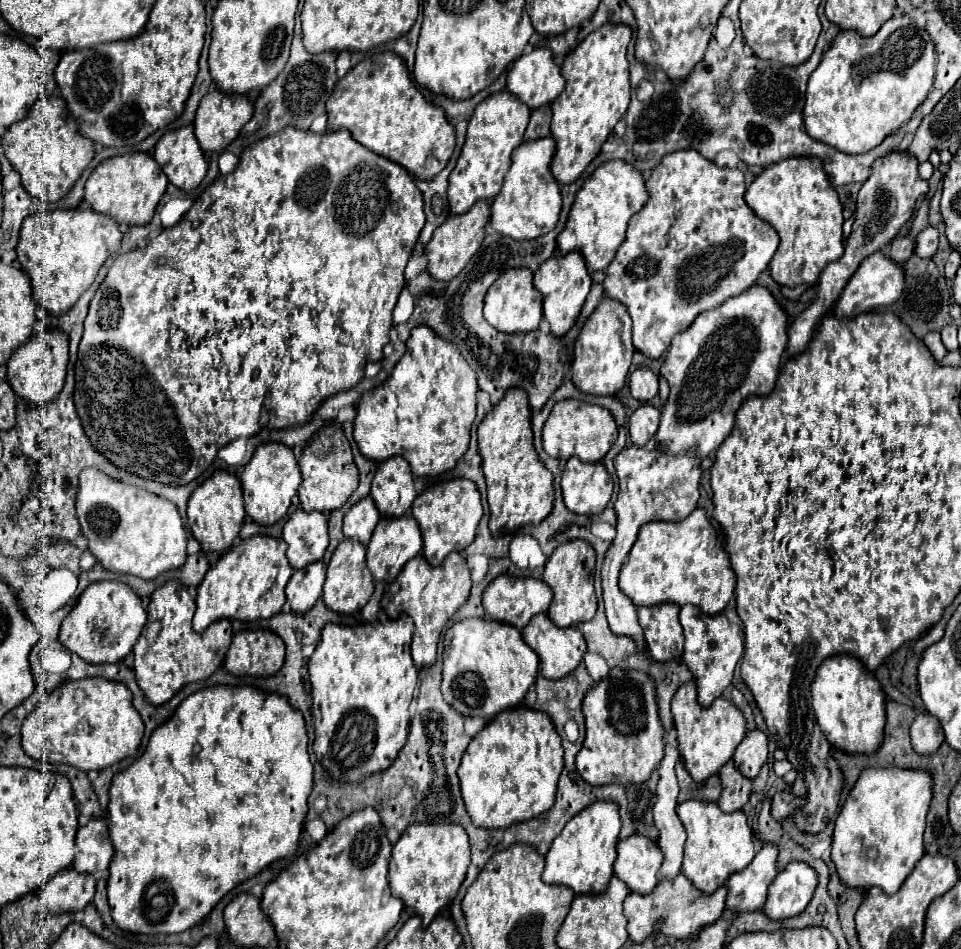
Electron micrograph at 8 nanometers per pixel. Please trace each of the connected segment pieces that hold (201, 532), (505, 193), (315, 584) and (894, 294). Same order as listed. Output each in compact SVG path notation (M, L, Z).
M226 470L214 472L212 478L202 482L188 500L188 524L194 538L202 544L202 552L224 552L228 550L244 522L244 500L242 500L242 484L236 474Z
M552 136L532 142L522 142L512 152L512 166L504 178L504 186L498 198L492 202L490 224L496 232L516 240L534 240L538 236L548 234L556 226L562 208L562 196L558 182L554 180L550 170L554 152L556 144Z
M312 562L312 566L304 566L304 570L294 570L286 586L286 596L294 612L310 610L314 602L322 596L324 572L326 572L324 562Z
M876 252L860 264L860 268L854 272L852 280L842 290L838 304L836 304L836 316L854 318L856 314L872 310L872 306L890 306L892 302L896 302L896 298L900 298L902 290L904 290L904 268L896 266L896 262L892 262L892 258L888 258L888 256L884 256L884 252Z

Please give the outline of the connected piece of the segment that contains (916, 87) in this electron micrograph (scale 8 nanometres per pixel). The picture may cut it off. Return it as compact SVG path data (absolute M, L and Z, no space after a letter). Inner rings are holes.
M894 16L870 38L856 34L854 30L840 30L832 40L830 48L824 52L820 66L812 72L808 80L806 106L804 106L804 126L806 132L840 152L864 154L876 148L888 134L902 126L914 108L922 104L934 82L934 44L924 28L916 26L910 16Z

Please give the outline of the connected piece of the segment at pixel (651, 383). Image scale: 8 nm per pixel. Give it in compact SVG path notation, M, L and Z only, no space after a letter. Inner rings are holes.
M636 368L630 374L630 392L640 402L652 400L658 394L658 376L648 368Z

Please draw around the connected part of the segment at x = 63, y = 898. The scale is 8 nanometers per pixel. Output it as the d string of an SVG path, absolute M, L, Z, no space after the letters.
M64 868L37 890L36 895L50 912L76 912L90 904L94 890L96 878L92 874L80 874L74 868Z

